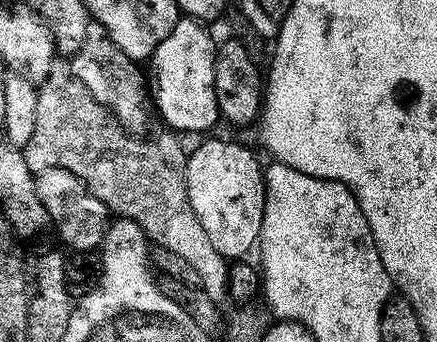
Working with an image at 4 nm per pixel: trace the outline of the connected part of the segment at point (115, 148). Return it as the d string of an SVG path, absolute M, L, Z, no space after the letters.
M60 65L52 66L49 77L45 77L45 81L38 84L37 87L37 117L33 124L33 135L29 137L29 141L21 148L25 161L29 165L32 173L38 173L45 169L53 169L60 167L69 173L73 173L73 177L77 177L89 189L89 193L93 193L93 197L97 197L107 207L108 212L118 213L122 218L133 221L139 228L142 229L144 236L154 246L164 247L172 253L177 253L177 256L183 257L187 264L194 269L197 269L197 274L200 278L198 286L203 288L205 293L209 293L209 297L217 304L222 304L228 298L227 294L227 269L229 266L228 260L221 253L217 253L217 249L213 249L213 241L209 241L209 233L205 233L205 229L201 229L201 221L197 221L197 215L193 213L193 209L189 205L187 197L187 183L185 175L182 170L179 171L171 163L182 164L185 159L185 151L179 148L179 143L174 134L166 133L167 135L159 135L156 139L139 139L143 137L136 137L134 134L128 133L119 126L114 116L107 108L103 107L96 101L95 96L91 94L89 89L85 89L85 85L79 79L72 76L70 70L66 66Z

